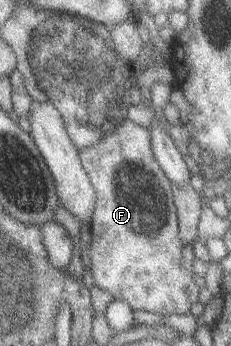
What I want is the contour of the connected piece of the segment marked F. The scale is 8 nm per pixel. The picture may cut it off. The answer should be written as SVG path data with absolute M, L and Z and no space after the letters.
M127 119L122 120L119 125L114 125L107 130L105 136L100 138L100 141L95 142L89 147L79 148L78 158L95 192L94 208L88 223L91 242L91 248L88 249L91 263L89 271L91 271L93 285L96 285L99 289L105 289L111 295L111 299L127 303L127 306L132 311L146 311L159 317L168 314L183 315L187 313L190 307L198 301L197 293L201 284L195 281L196 272L187 273L181 268L179 259L181 251L183 251L183 245L178 236L178 223L176 222L176 213L172 202L172 187L152 156L148 129L138 124L133 124Z

